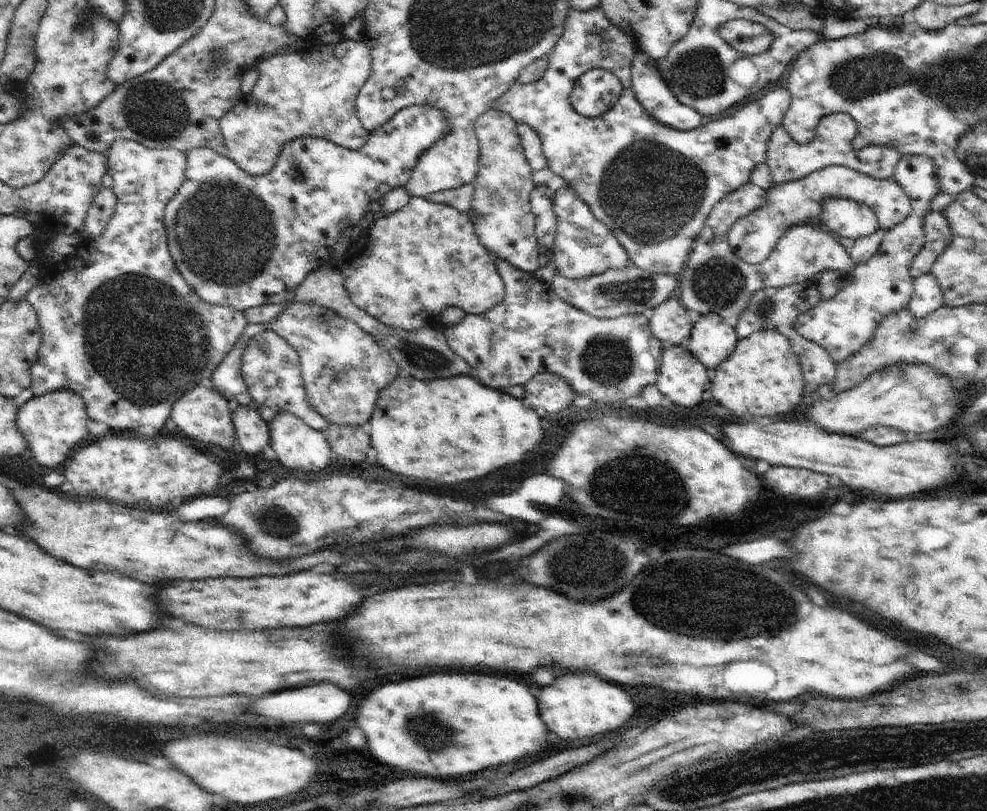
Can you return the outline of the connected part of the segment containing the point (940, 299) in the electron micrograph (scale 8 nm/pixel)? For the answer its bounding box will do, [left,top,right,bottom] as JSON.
[908,272,944,318]

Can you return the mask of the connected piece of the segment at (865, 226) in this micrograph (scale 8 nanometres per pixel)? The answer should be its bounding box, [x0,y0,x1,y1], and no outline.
[820,198,876,239]

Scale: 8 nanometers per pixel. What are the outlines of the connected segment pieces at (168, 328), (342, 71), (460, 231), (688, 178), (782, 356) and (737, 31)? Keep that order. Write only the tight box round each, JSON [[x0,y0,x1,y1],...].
[[26,138,248,435],[219,40,371,176],[335,197,505,330],[491,6,790,274],[709,329,805,421],[718,19,774,55]]

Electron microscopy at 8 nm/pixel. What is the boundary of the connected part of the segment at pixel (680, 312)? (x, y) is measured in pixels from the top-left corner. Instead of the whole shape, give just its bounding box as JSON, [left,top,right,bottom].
[649,295,696,346]

